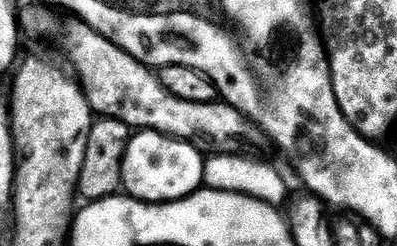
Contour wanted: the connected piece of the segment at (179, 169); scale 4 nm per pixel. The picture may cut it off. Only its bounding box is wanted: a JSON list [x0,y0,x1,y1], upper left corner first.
[122,130,205,203]

